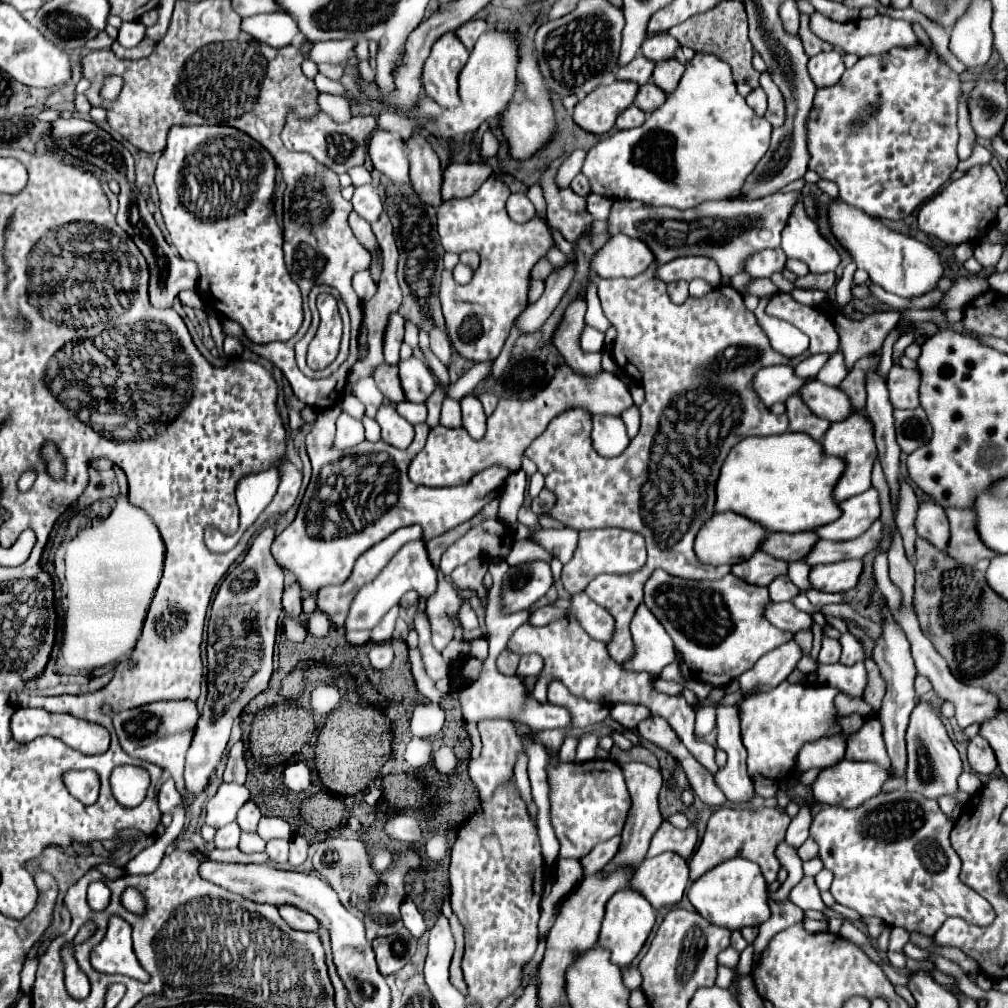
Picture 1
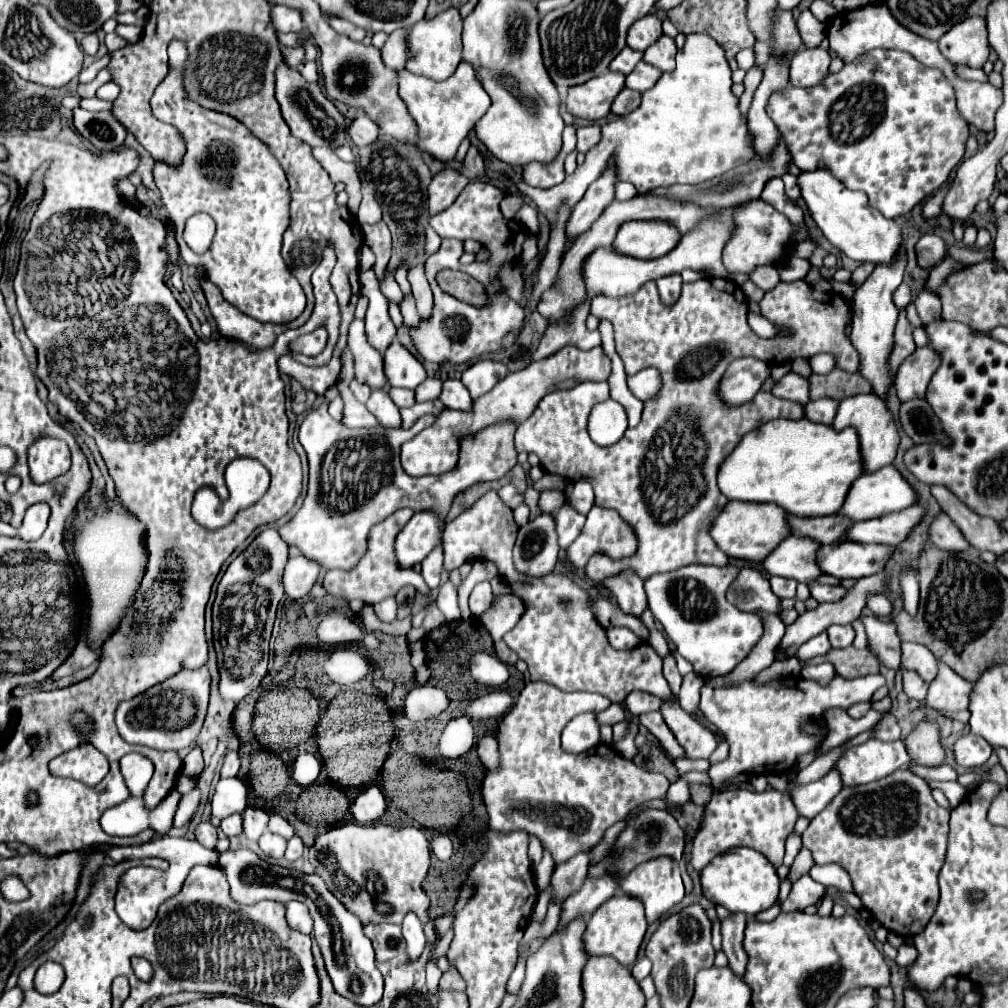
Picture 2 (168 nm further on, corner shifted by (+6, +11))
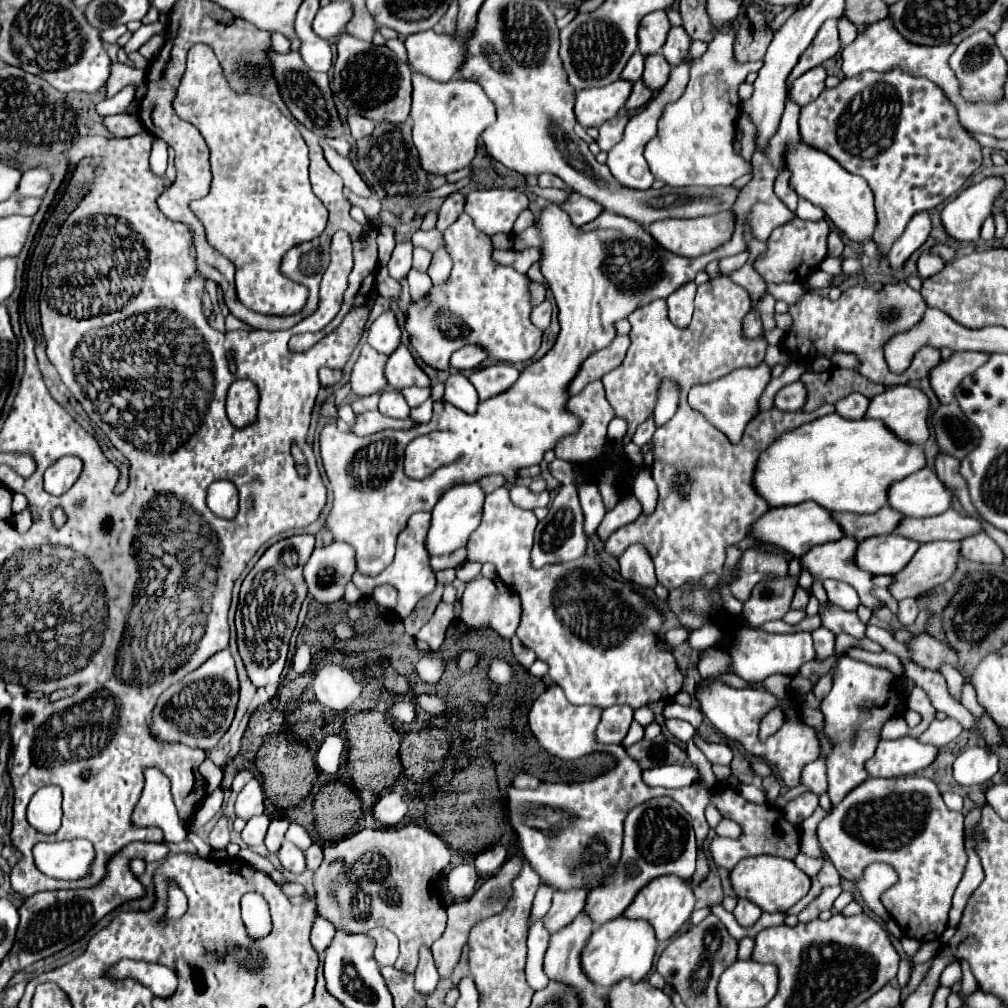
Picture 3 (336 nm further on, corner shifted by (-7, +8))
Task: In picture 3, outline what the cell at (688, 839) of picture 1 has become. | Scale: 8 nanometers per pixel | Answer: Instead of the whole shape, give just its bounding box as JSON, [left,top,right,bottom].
[583,797,695,925]

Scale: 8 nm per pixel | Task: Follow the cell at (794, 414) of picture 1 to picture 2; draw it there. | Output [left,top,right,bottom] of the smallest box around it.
[804,398,838,426]

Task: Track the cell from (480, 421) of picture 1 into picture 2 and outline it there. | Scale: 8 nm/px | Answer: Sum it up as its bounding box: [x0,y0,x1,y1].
[440,380,472,412]

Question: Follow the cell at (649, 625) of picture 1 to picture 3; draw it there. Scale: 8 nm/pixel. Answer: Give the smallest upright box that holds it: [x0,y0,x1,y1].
[621,545,657,587]

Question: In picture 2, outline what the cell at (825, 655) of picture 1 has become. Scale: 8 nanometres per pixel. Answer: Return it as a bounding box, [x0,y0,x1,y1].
[796,632,830,660]

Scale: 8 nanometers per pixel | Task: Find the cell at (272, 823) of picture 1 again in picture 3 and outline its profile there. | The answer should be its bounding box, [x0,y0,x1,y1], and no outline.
[285,823,313,851]

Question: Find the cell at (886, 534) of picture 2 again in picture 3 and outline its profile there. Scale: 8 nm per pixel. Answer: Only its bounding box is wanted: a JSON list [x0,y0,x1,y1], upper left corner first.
[895,509,983,543]

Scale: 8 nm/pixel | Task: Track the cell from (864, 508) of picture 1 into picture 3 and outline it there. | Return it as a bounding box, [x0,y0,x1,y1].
[889,467,953,517]

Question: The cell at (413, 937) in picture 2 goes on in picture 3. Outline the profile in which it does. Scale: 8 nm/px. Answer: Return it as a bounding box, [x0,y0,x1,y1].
[415,949,439,995]

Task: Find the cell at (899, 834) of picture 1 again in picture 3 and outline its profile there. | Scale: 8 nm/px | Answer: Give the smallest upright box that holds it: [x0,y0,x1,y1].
[817,775,967,943]

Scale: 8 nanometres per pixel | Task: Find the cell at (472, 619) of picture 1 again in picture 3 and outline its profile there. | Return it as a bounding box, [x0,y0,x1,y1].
[457,561,481,583]

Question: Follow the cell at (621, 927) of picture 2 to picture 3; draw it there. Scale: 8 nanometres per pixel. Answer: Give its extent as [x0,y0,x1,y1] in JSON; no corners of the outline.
[581,917,657,987]

